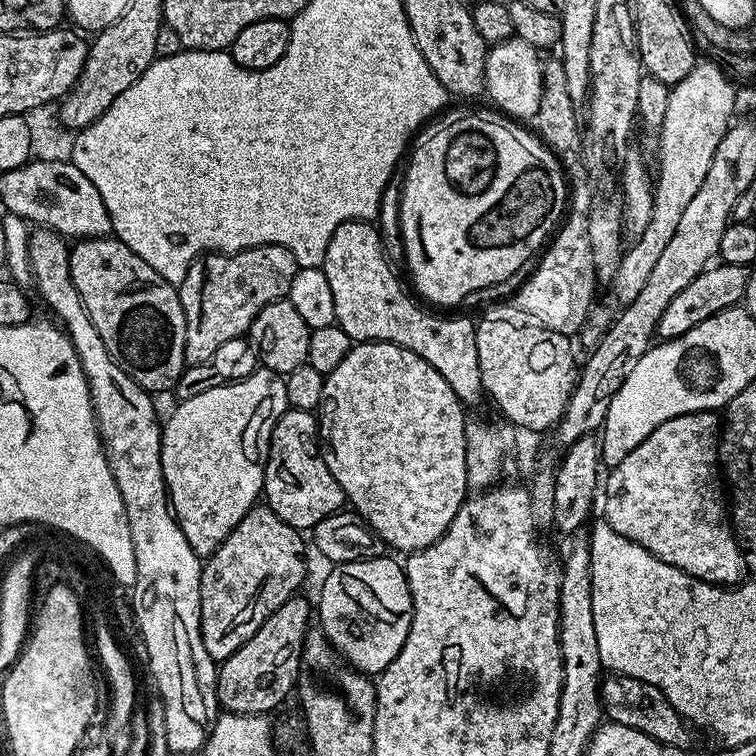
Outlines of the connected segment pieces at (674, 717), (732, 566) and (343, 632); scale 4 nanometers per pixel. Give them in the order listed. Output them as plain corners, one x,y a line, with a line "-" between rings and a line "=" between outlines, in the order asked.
608,674
600,685
600,702
603,715
611,723
642,730
642,734
650,734
650,738
675,748
691,749
693,733
689,725
676,713
674,706
670,706
666,694
662,694
658,686
650,686
650,682
638,678
=
691,412
662,422
654,434
634,446
634,450
607,473
602,484
603,495
604,492
608,495
604,500
603,519
622,534
622,538
650,550
654,558
708,584
735,586
745,579
746,569
740,542
730,523
726,488
718,467
721,431
722,420
716,412
=
387,555
373,560
359,560
349,564
337,564
320,588
320,608
318,604
318,626
333,648
356,669
365,674
385,672
394,662
398,650
406,642
406,634
412,621
412,595
408,589
408,579
404,577
401,561
388,560

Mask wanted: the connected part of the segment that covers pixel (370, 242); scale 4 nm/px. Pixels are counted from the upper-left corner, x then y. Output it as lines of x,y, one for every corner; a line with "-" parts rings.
348,220
330,238
330,246
326,250
323,270
330,281
330,291
334,293
334,314
336,323
353,342
371,342
381,340
387,344
397,344
430,362
446,382
450,382
450,390
459,398
461,404
471,406
480,399
485,399
484,383
480,377
478,366
478,342
476,341
476,324
464,316
431,316
423,312
406,293
400,292
400,284
384,257
384,248
380,245
380,236
372,229
371,223
362,220

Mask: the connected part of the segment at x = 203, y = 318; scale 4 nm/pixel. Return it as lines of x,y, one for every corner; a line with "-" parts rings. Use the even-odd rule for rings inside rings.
260,244
257,248
227,254
204,254
195,260
186,270
186,278
178,285
186,318
185,365
206,363
224,342
243,337
261,310
270,306
270,302
287,297
296,271
298,269
294,254
290,254
286,246
277,244

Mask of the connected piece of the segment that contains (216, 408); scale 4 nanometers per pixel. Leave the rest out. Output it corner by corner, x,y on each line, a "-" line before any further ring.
261,367
249,374
244,380
233,380
231,383
214,386
212,389
206,390
205,393
194,395
194,398
179,401
174,412
163,421
162,474
168,487
168,502
172,505
172,512
176,515
176,521
180,524
182,534
186,534
186,542
190,542
190,546
196,551
197,556
201,558
212,556
214,550
218,550
218,546
222,546
222,542
228,537
230,530
234,530
234,526
238,526
238,522
242,522
242,518
246,518
246,514
251,508
257,507
264,490
264,467
268,461
272,431
278,418
282,418
282,414
288,409
284,376
281,373

